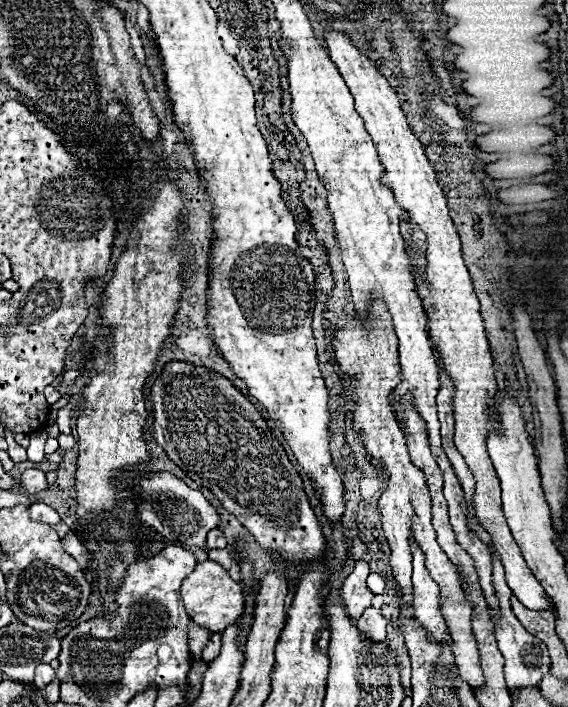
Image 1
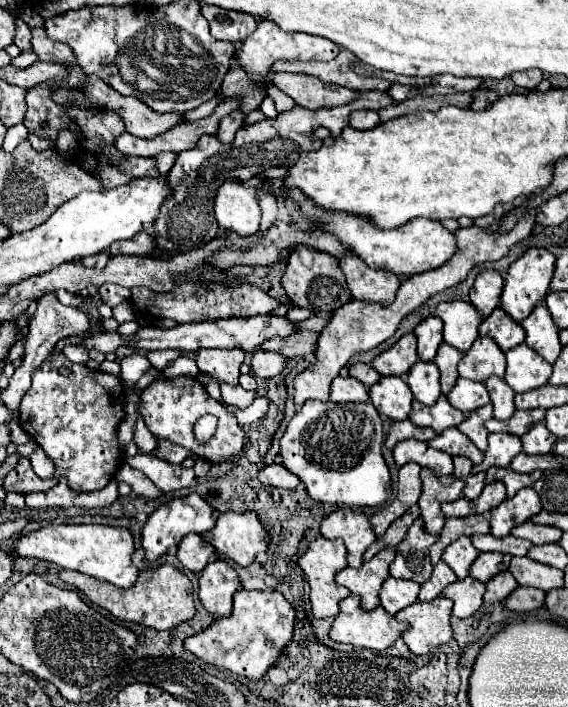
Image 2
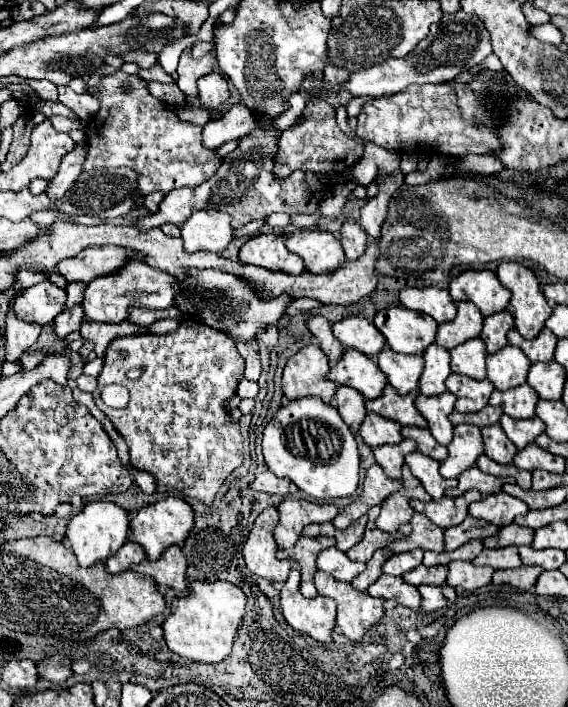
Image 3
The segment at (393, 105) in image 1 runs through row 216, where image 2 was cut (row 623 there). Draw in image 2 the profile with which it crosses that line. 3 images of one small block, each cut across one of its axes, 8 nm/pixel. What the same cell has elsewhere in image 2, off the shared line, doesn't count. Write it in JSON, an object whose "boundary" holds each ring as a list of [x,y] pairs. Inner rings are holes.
{"boundary":[[[438,596],[434,602],[416,602],[408,606],[406,610],[398,612],[396,618],[410,624],[410,628],[402,632],[408,648],[414,654],[424,656],[432,648],[446,644],[452,638],[450,614],[452,602],[444,596]]]}

